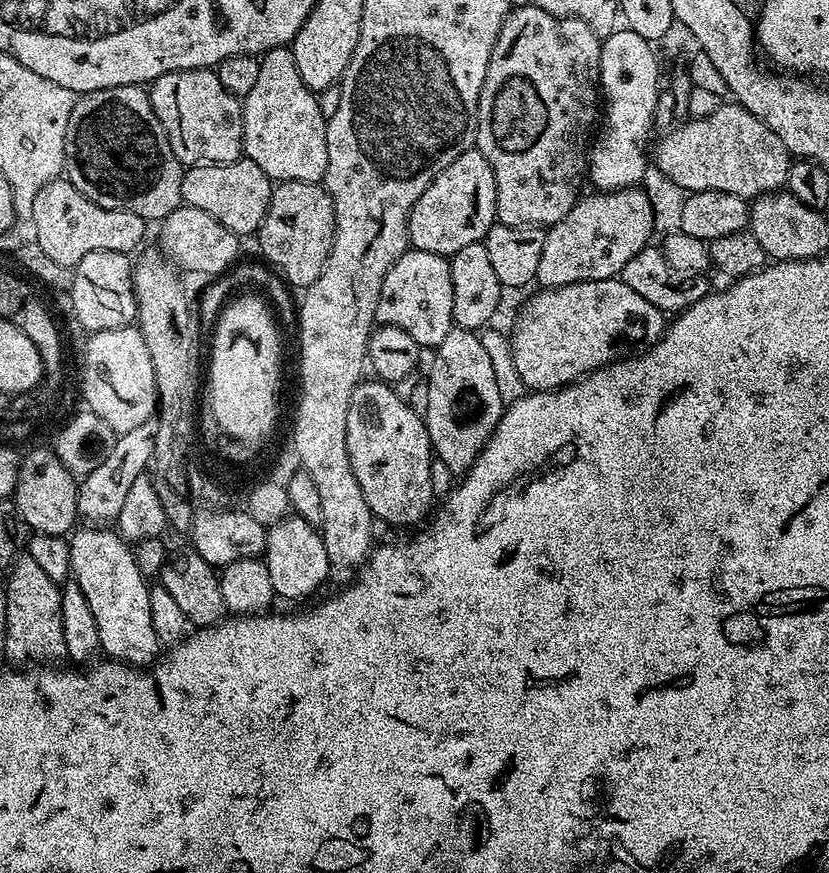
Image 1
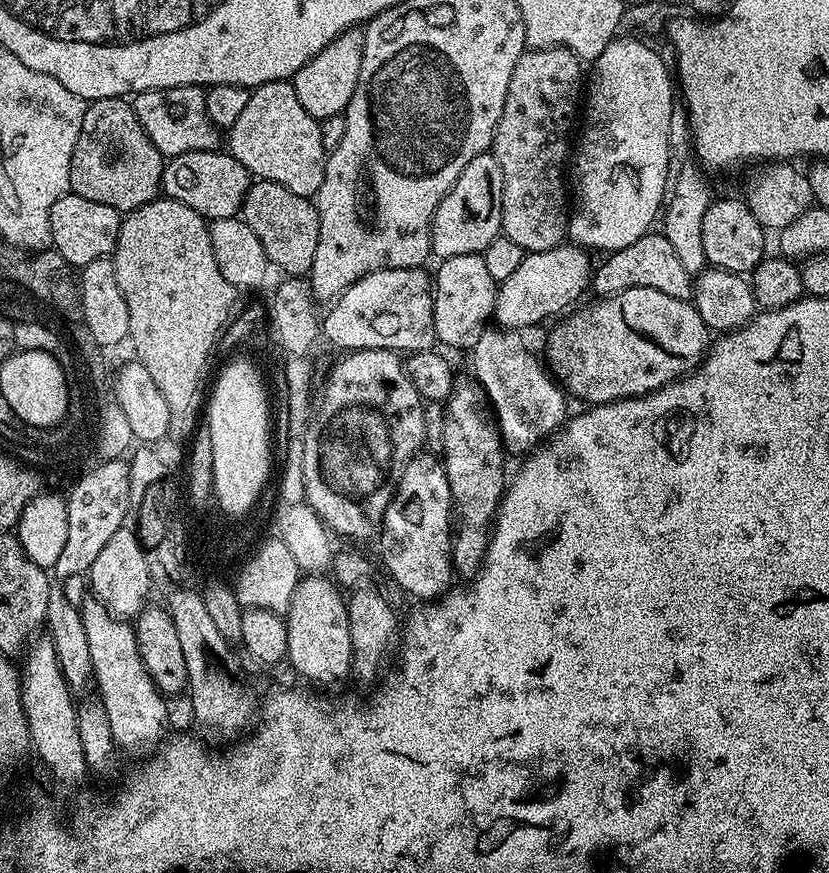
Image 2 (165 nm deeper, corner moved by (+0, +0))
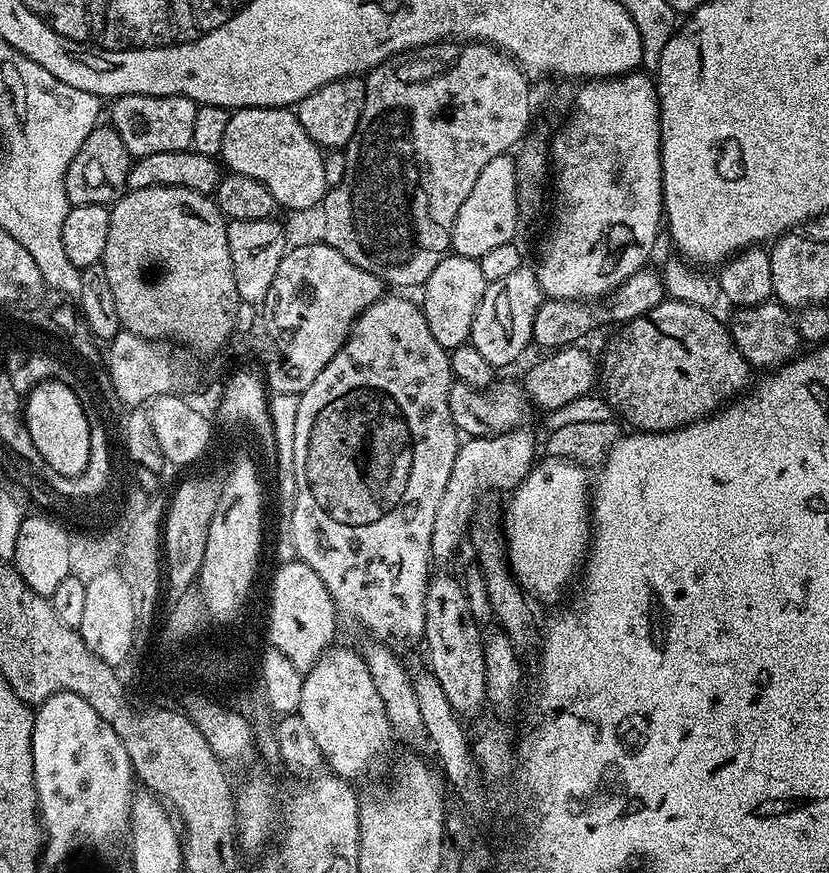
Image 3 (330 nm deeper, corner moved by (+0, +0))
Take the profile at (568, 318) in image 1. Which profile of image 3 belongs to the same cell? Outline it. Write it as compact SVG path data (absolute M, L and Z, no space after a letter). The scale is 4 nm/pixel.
M666 298L648 315L634 318L619 329L620 337L609 346L604 356L602 392L621 421L629 420L631 427L641 432L668 432L671 428L681 428L684 424L711 416L729 403L730 398L749 387L748 361L732 341L725 321L723 324L718 317L711 315L714 314L709 309L688 304L684 298Z

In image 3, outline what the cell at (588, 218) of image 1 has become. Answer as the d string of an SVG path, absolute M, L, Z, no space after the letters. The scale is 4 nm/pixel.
M525 266L514 270L507 278L491 281L488 289L482 294L482 302L478 306L478 314L474 314L470 343L490 362L493 369L513 365L518 354L533 343L532 327L542 303L540 283L535 271Z

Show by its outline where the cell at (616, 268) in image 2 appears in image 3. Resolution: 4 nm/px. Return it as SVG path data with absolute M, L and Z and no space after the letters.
M652 266L639 268L626 282L622 282L613 292L599 299L588 300L554 300L545 299L540 305L538 314L534 318L532 339L535 347L559 350L583 341L582 338L591 328L599 324L616 324L623 326L628 321L646 316L654 306L658 306L666 299L666 280L660 272L656 273Z

